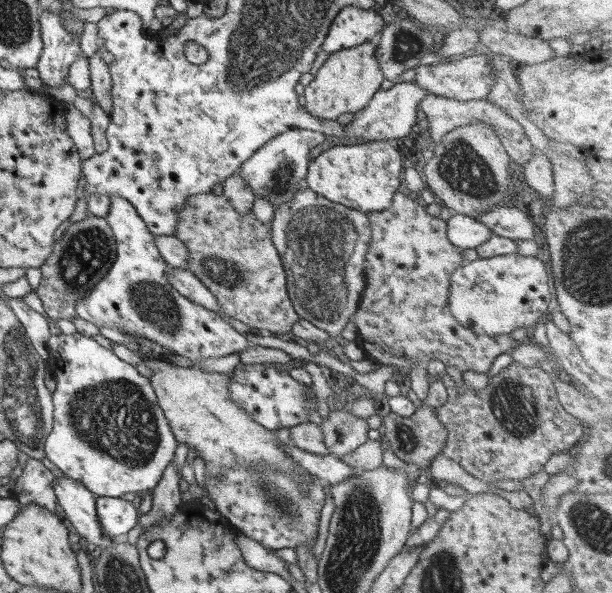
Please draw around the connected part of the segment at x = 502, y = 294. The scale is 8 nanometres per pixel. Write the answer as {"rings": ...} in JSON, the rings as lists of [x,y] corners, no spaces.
{"rings":[[[509,255],[478,258],[464,262],[449,278],[447,307],[458,324],[469,328],[474,334],[495,335],[511,333],[514,328],[535,326],[544,317],[548,308],[550,292],[548,292],[548,274],[546,266],[536,257]]]}

